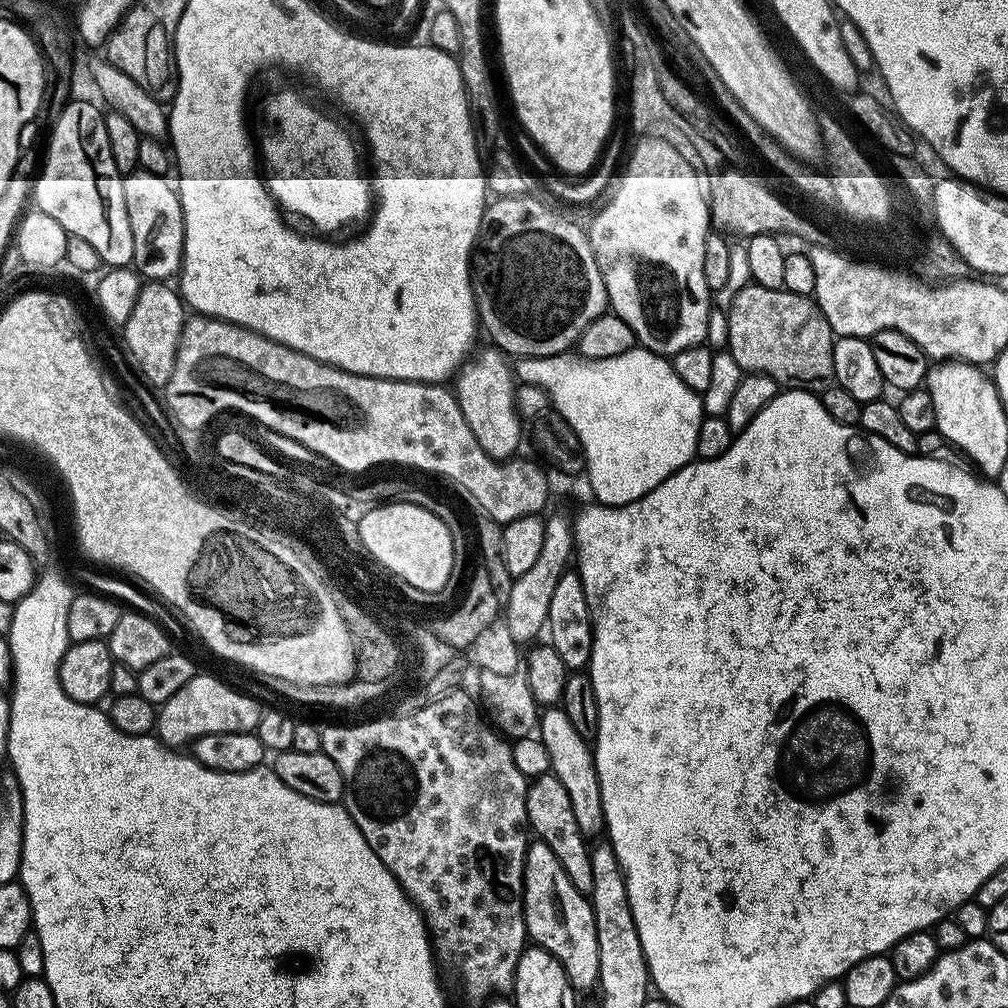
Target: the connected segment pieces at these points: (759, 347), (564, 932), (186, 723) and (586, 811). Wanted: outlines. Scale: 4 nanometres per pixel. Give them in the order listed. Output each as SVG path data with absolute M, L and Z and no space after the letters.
M748 282L732 300L732 305L726 308L729 322L729 340L726 350L738 362L741 373L757 372L770 378L781 389L800 388L804 392L821 393L833 387L834 354L832 346L834 333L830 322L822 314L812 296L803 296L789 292L787 288L767 288Z
M539 842L529 843L526 850L524 921L529 941L560 960L562 970L566 970L568 980L577 993L584 994L599 985L598 934L589 897L574 890L574 882L566 878L562 862L554 858L554 850Z
M197 674L164 704L159 705L156 714L155 735L169 746L191 745L192 741L206 734L219 732L255 732L262 704L252 696L223 684L216 676Z
M548 706L539 713L538 738L550 754L550 772L562 782L570 802L574 806L574 818L578 821L580 831L585 834L601 831L604 828L604 811L602 810L602 790L598 786L597 757L589 741L574 730L574 722L566 718L563 707Z

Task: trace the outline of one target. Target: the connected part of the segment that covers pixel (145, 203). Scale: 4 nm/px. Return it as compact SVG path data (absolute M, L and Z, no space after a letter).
M137 170L127 173L122 182L122 198L126 198L126 214L134 234L132 264L148 282L168 282L179 277L184 257L184 215L180 193L170 181L168 176Z

